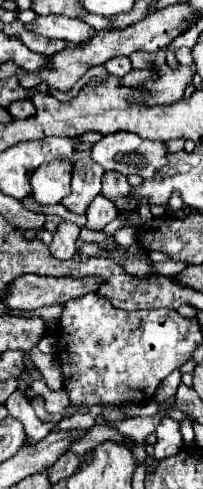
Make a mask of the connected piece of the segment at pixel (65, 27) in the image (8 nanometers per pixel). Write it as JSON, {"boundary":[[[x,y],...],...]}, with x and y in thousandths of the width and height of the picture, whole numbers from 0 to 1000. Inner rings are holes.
{"boundary":[[[187,33],[167,45],[118,53],[138,65],[266,78],[266,82],[325,82],[325,86],[404,86],[443,74],[453,57],[414,49],[404,41],[374,37],[325,37],[325,33]]]}

